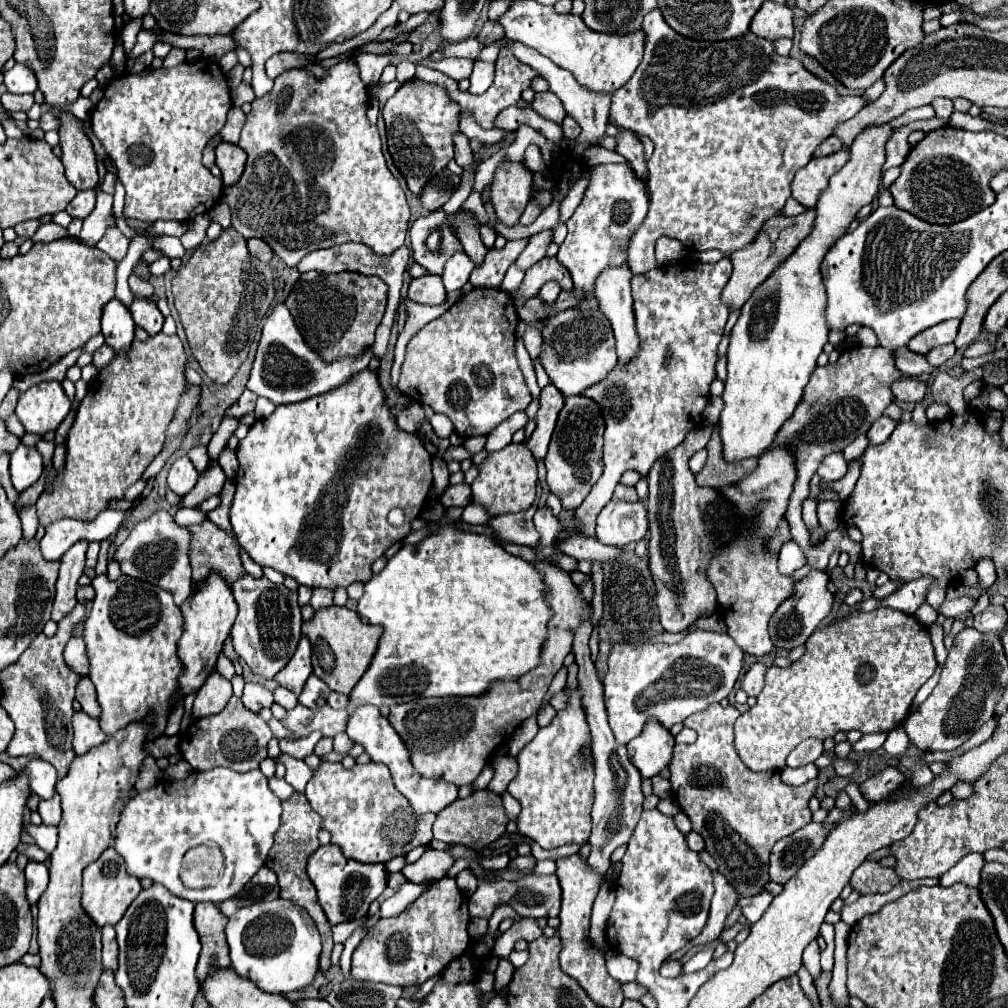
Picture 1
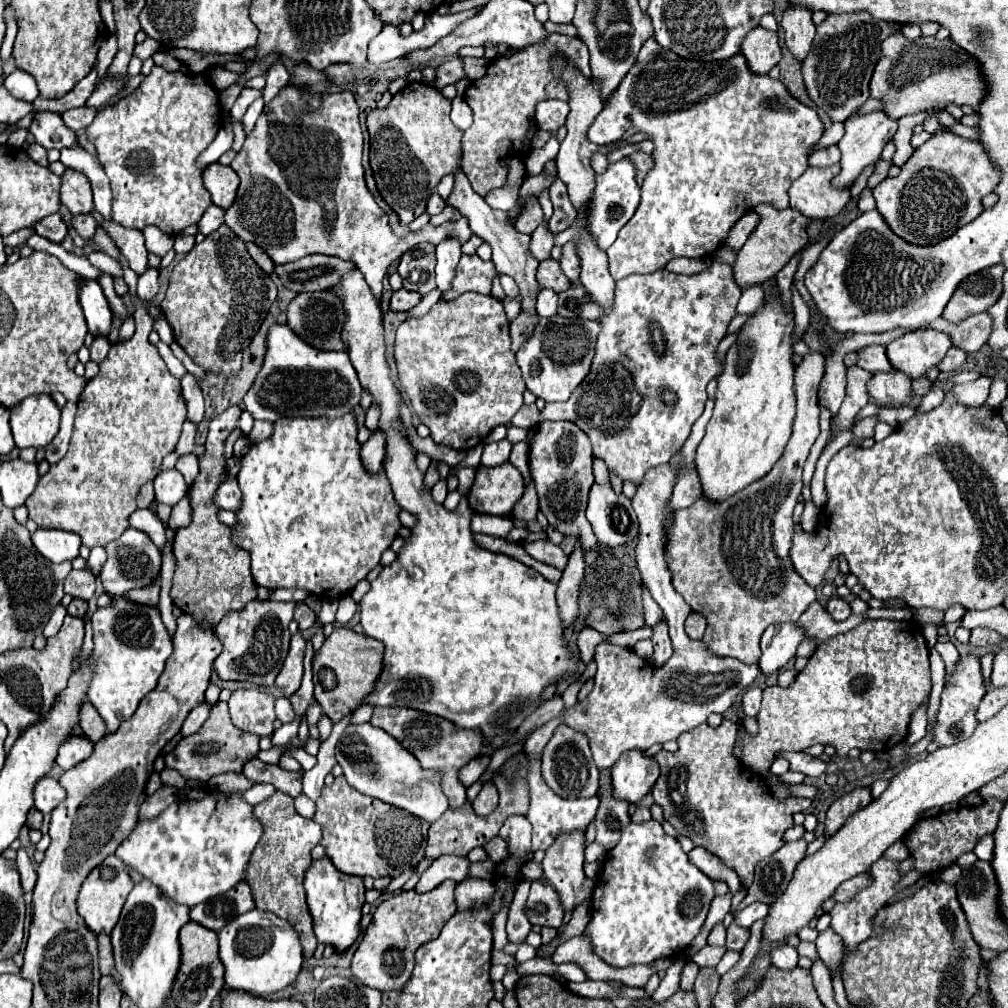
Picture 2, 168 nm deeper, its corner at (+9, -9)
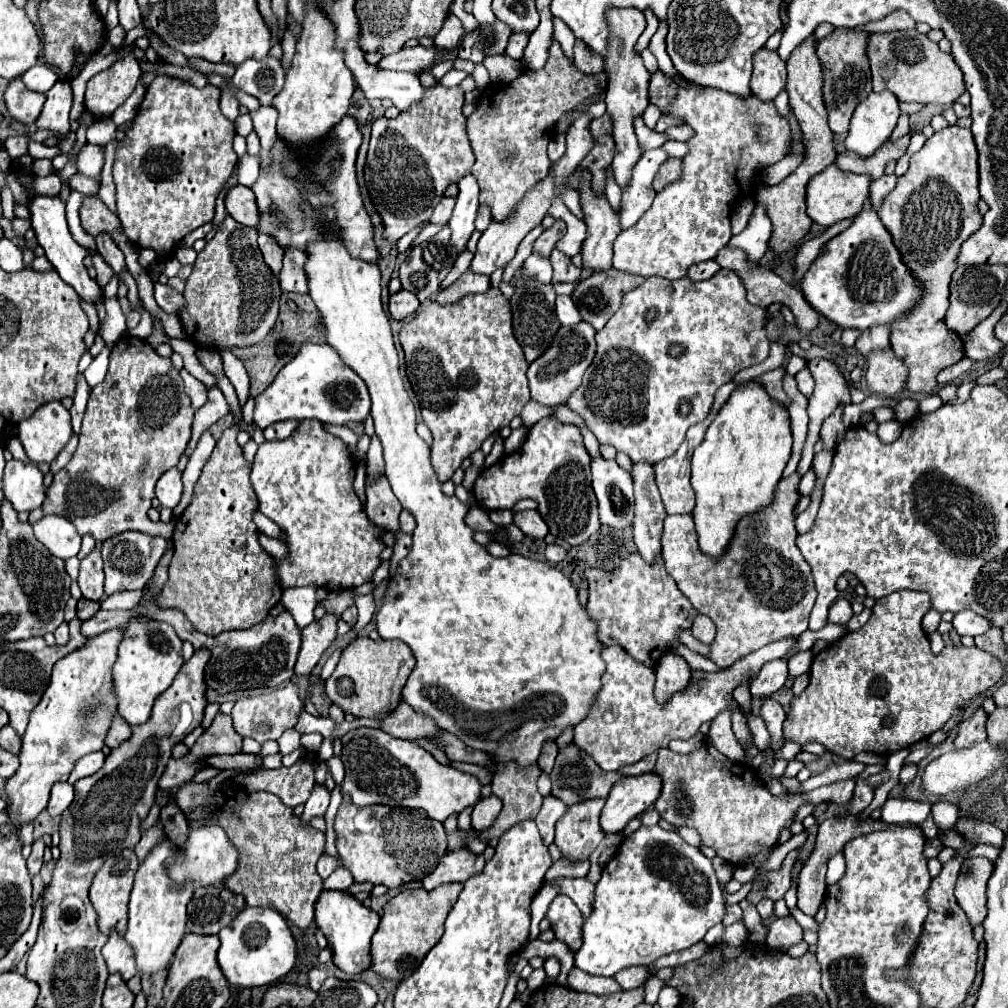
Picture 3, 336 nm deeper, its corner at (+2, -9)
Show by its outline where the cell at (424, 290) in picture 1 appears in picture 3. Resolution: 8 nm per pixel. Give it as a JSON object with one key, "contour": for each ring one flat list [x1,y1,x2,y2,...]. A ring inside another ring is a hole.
{"contour":[[399,290,397,294,391,294,389,298,389,312,395,320,405,320,413,316,417,308,419,308,419,300,415,298,415,294,407,290]]}

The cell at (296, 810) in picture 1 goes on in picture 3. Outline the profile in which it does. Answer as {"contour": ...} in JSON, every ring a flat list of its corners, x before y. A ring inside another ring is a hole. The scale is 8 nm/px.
{"contour":[[221,782,217,792,211,792,205,784,183,784,175,798,185,816,191,806,217,806,217,812,209,820,191,820,191,824,219,824,239,848,239,868,225,880,229,890,243,894,247,906,277,910,301,932,311,926,313,904,323,890,323,880,315,870,315,862,325,848,323,832,303,826,293,808,283,806,275,794,245,792,229,782]]}

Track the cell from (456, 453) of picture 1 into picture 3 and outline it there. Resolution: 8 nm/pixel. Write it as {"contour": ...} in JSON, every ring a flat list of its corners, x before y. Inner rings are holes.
{"contour":[[543,418,539,420,531,430,521,446,519,454,503,456,497,464,485,468,479,474,472,488,475,500,485,510,511,510,515,502,521,498,535,498,539,502,539,510,543,520,547,522,553,536,565,540,571,546,583,544,591,534,599,530,599,518,597,518,597,500,591,490,591,456,583,446,583,434,581,428,575,424,563,424,555,418]]}

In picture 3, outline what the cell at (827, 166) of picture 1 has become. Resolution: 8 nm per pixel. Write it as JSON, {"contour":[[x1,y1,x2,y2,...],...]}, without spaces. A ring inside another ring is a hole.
{"contour":[[827,166,827,170,813,176,807,184,809,218,821,226,831,226,843,218,857,216,861,212,865,198,869,196,869,182,871,178,867,174,853,174,853,172,843,172,837,166]]}

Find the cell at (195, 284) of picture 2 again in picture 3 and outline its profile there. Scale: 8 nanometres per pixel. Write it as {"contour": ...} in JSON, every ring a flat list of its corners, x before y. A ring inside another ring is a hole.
{"contour":[[227,216,217,234,197,254,193,272,185,282,185,306,179,312,185,336,199,348,241,350,261,342,275,326,279,314,279,280,263,262,257,248,257,230]]}

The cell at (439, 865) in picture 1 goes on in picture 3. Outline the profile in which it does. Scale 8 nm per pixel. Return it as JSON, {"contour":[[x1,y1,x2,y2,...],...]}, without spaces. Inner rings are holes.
{"contour":[[463,848,463,850,455,850,445,854,435,872,431,872,425,880,423,880,423,888,425,890,433,890,441,884,449,884,449,882,465,882,469,878,473,878,475,874,481,874,485,866,483,856,473,854,471,850]]}

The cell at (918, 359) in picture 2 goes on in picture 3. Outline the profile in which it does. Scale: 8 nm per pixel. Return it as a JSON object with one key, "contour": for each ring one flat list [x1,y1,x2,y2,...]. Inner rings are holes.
{"contour":[[947,126,935,132,925,146,911,156,909,170,897,178,897,186,883,198,883,206,877,212,885,228,891,230,903,262,911,266,913,274,925,286,919,308,891,324,891,348,909,368,907,390,911,392,931,392,937,386,939,370,965,356,965,344,959,334,947,328,945,312,959,246,979,230,983,220,977,208,977,202,981,200,977,158,979,154,971,130]]}

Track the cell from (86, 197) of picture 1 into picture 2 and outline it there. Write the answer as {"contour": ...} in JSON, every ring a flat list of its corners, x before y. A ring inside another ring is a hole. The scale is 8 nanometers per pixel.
{"contour":[[80,214,80,216,74,216,74,228,78,230,78,234,86,240,94,238,96,236,96,220,90,216,90,214]]}

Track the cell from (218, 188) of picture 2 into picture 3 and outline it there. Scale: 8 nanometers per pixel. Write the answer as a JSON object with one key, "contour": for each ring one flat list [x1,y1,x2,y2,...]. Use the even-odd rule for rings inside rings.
{"contour":[[231,186,225,194,225,208,231,218,245,226,257,226,259,220,259,210,255,204,255,194,247,186]]}

